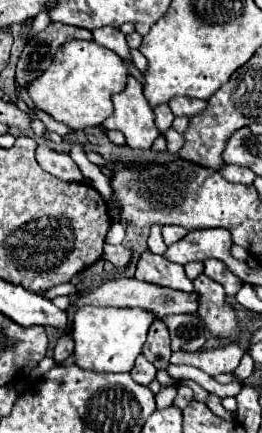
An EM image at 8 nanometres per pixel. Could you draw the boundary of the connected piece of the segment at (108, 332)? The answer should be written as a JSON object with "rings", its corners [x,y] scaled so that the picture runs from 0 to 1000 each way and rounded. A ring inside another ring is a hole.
{"rings":[[[313,709],[282,727],[275,783],[290,792],[290,843],[366,861],[473,861],[496,857],[511,829],[534,820],[557,788],[565,755],[588,741],[588,723],[542,714],[443,714],[443,709]]]}

